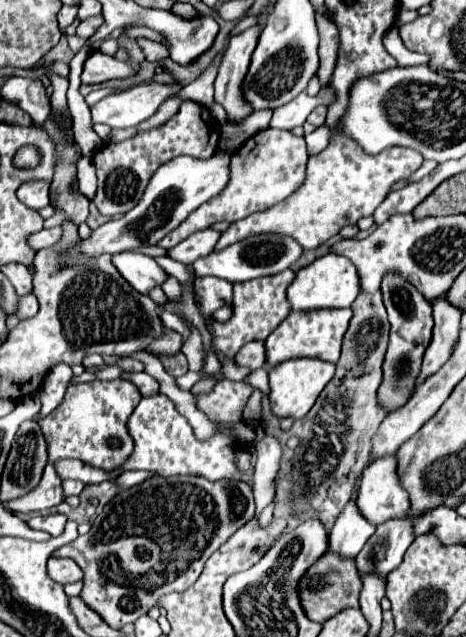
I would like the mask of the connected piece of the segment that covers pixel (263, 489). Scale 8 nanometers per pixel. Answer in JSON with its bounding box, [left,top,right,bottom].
[253,436,281,520]

